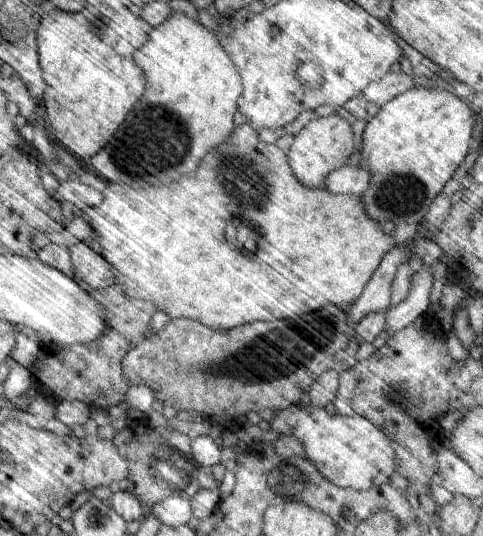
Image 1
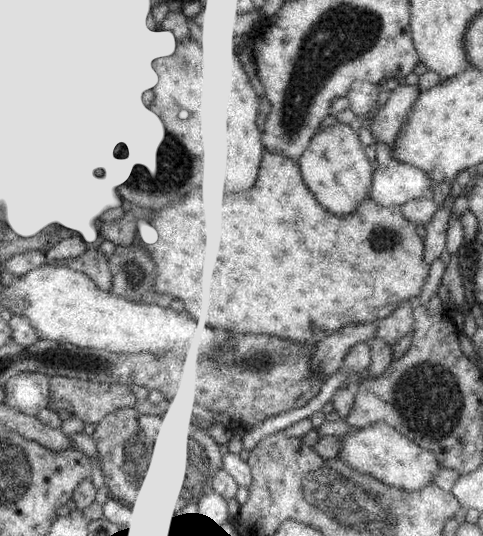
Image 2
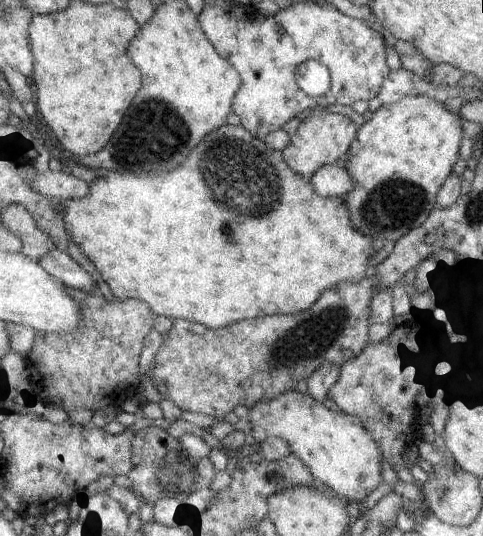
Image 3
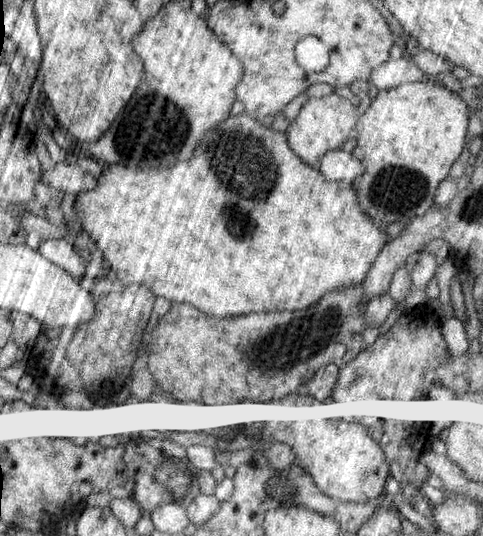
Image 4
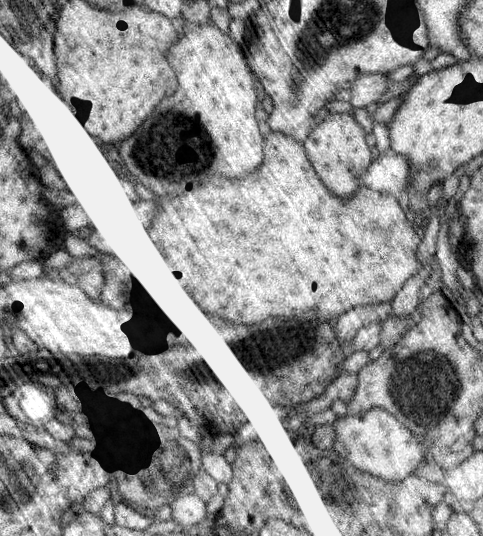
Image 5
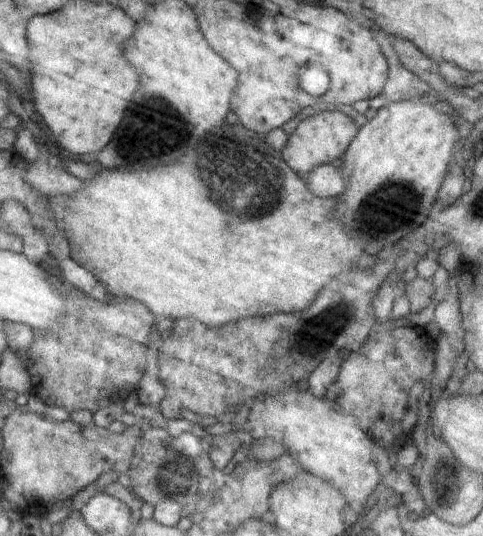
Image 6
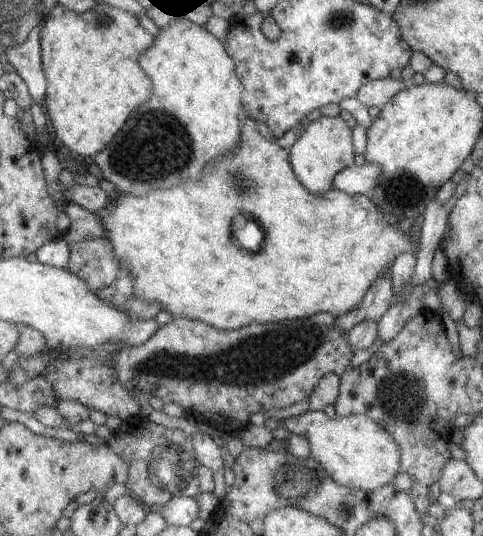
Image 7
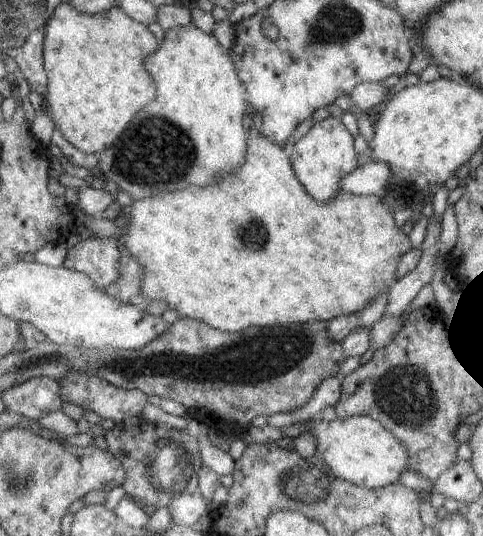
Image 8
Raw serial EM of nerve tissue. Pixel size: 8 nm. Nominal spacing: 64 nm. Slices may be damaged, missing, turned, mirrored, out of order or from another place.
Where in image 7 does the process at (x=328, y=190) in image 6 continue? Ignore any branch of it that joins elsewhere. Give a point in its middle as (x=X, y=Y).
(x=360, y=179)

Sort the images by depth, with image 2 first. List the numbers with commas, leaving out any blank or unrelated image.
2, 5, 8, 7, 1, 4, 3, 6

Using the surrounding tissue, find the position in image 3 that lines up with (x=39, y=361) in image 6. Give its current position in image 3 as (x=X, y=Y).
(x=39, y=361)

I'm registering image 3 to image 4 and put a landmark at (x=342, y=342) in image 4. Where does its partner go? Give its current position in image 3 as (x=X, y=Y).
(x=342, y=346)

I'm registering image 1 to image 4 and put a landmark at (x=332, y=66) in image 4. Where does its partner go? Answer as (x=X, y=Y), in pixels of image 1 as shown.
(x=331, y=87)

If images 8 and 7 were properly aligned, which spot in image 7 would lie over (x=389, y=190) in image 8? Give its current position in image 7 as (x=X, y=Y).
(x=389, y=190)

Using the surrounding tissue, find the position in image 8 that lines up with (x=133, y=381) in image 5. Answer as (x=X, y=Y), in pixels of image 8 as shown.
(x=141, y=376)

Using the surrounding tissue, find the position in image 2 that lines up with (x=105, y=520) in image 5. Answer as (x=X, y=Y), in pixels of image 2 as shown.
(x=93, y=514)

